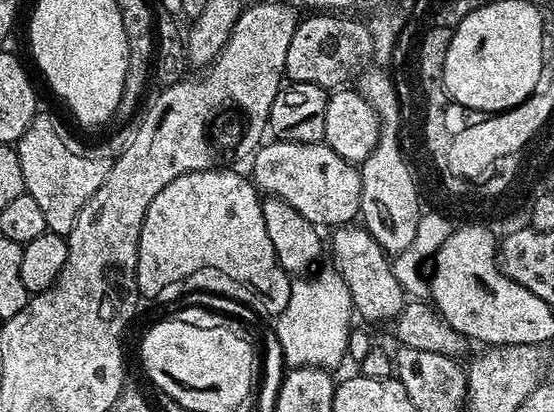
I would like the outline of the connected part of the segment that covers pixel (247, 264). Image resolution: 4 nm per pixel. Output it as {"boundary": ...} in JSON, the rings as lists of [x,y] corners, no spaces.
{"boundary":[[[206,168],[202,172],[189,172],[168,182],[168,186],[152,198],[148,214],[144,214],[144,226],[140,226],[138,261],[134,267],[138,295],[143,301],[158,300],[169,288],[200,275],[205,268],[211,268],[223,276],[216,286],[217,291],[223,296],[233,297],[239,284],[242,287],[241,302],[259,317],[276,318],[284,306],[288,306],[292,276],[278,265],[276,250],[272,250],[272,241],[268,239],[268,230],[264,226],[260,193],[247,177],[245,180],[234,171],[238,170]]]}

